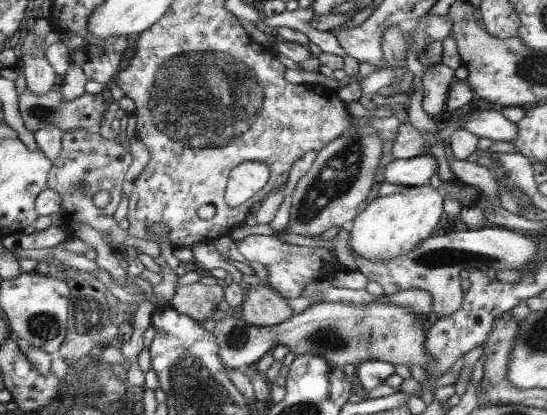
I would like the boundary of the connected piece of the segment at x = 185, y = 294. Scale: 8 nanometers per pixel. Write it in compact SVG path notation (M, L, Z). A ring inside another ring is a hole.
M195 282L179 286L170 305L195 321L205 321L214 315L216 306L223 301L224 288L225 282L215 285Z

